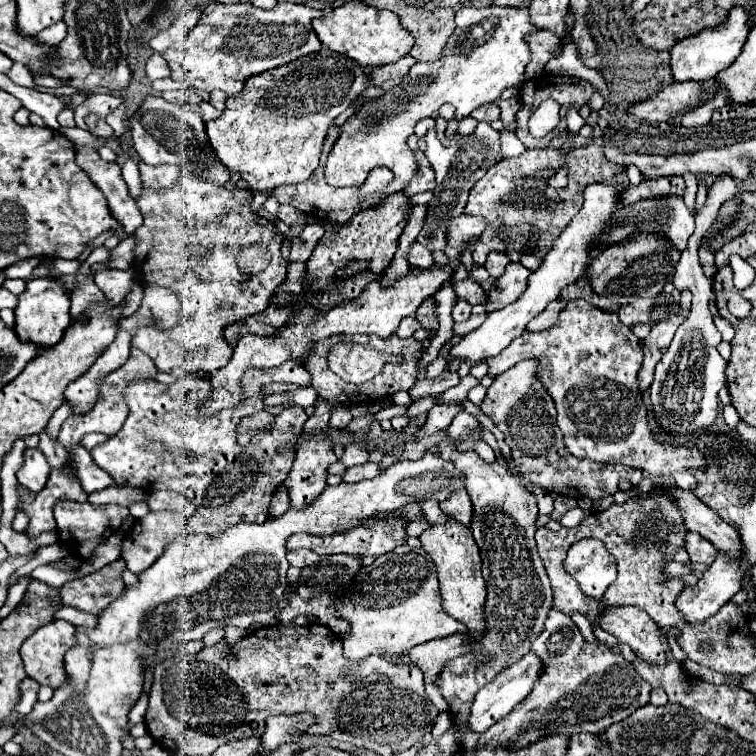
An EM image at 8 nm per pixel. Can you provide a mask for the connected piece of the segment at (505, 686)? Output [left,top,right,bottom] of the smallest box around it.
[465,651,541,733]

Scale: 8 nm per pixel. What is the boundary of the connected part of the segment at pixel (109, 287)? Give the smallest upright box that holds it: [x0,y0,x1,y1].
[95,269,137,307]

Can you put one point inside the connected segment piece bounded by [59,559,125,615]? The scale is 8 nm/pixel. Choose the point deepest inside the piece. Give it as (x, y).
(92, 593)

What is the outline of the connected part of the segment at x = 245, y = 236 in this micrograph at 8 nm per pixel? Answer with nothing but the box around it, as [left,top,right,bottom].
[131,169,287,375]

